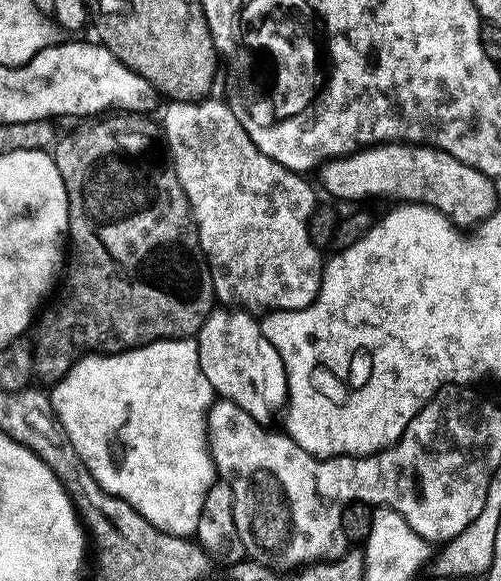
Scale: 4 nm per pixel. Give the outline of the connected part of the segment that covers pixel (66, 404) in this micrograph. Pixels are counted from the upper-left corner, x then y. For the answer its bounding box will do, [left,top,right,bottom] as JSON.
[49,337,217,538]

